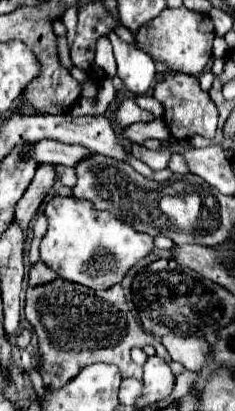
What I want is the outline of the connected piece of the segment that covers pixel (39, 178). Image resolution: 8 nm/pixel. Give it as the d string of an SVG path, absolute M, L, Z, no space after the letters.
M40 165L36 169L36 175L34 175L28 191L22 195L20 203L16 205L16 223L20 225L24 237L28 233L28 225L30 225L32 217L36 215L38 207L42 205L42 201L50 193L50 189L54 185L54 179L56 179L54 167L52 165Z

